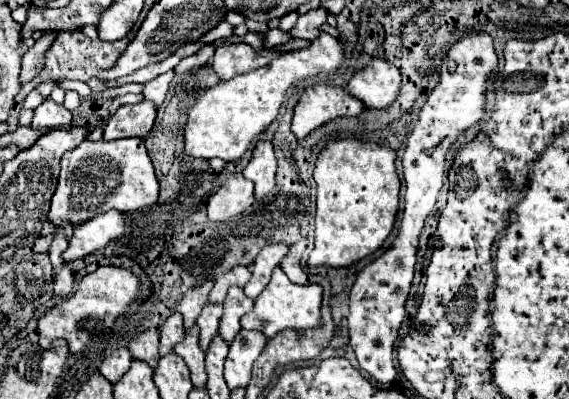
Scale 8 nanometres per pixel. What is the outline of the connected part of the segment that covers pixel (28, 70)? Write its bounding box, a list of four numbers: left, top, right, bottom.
[20,30,56,82]

